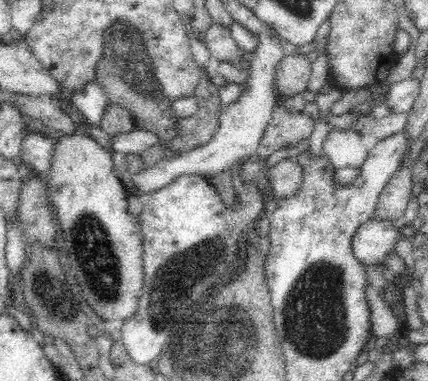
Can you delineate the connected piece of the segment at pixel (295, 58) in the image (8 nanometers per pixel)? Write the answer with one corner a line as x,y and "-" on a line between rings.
287,51
275,69
280,97
304,92
311,77
311,66
312,63
306,55

